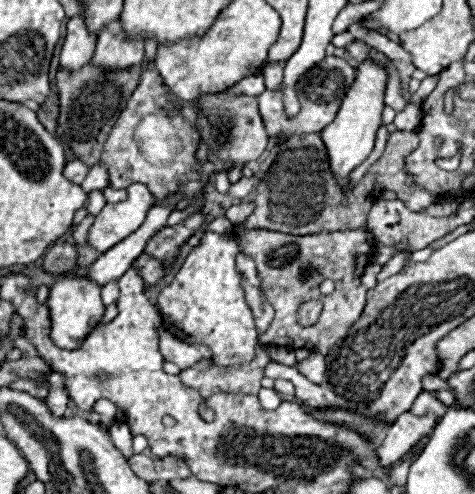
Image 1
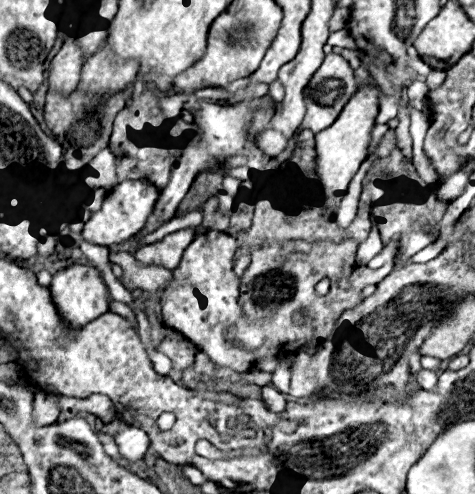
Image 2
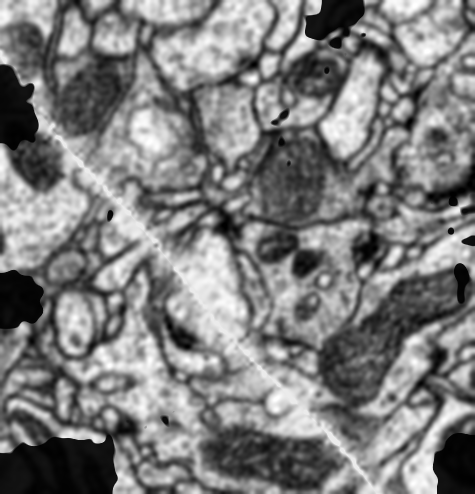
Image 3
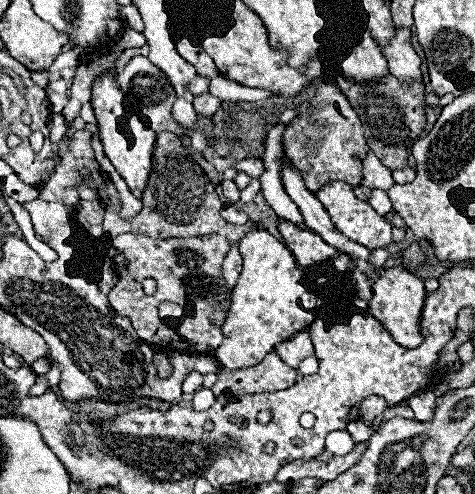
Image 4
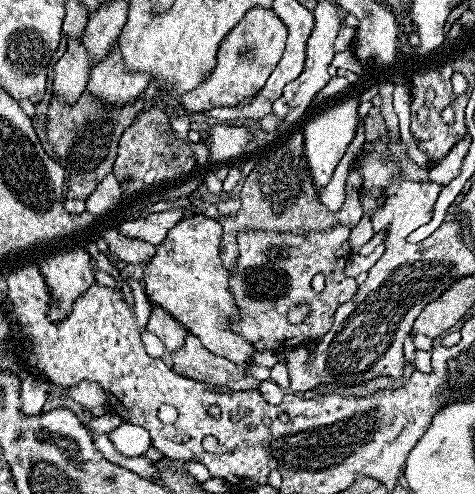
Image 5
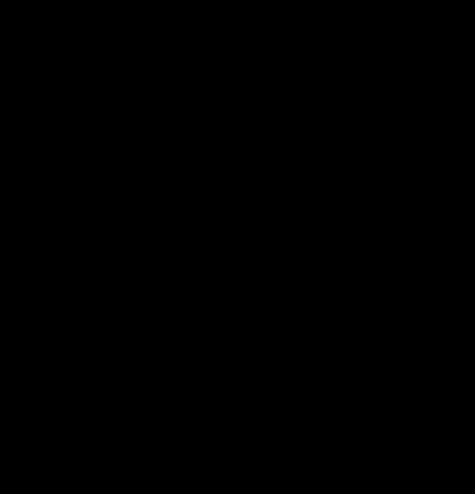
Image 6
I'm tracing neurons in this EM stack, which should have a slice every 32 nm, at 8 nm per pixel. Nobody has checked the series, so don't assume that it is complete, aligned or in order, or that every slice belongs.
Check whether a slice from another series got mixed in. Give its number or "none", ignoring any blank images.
none

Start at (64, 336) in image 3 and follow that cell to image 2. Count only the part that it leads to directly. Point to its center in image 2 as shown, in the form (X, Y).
(80, 292)

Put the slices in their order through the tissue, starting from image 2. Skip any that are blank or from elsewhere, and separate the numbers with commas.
2, 5, 4, 1, 3

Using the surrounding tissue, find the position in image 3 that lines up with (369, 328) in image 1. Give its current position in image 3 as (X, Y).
(364, 321)

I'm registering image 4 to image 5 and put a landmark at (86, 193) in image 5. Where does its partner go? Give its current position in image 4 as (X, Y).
(393, 166)

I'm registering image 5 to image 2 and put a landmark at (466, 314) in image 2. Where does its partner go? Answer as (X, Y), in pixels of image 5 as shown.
(455, 290)

